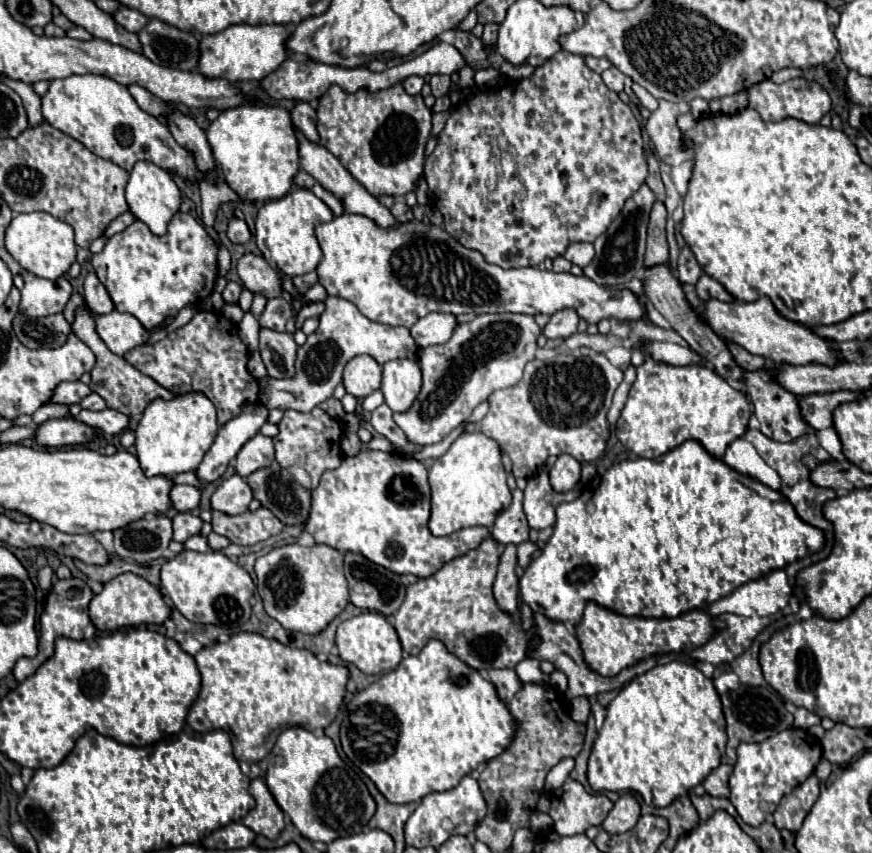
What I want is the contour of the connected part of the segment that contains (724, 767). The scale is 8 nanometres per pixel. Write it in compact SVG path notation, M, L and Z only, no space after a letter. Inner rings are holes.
M721 764L719 768L715 768L703 782L703 788L711 794L711 796L719 796L719 798L727 798L729 796L729 778L731 778L733 766L729 764Z

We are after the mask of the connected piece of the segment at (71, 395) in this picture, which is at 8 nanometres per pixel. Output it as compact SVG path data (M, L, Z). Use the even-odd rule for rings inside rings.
M61 382L55 386L53 396L51 396L51 404L63 404L63 406L71 406L75 402L81 402L87 394L91 394L89 386L85 386L83 382Z

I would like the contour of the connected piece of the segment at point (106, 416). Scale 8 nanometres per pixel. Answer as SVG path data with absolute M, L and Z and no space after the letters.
M105 408L101 412L81 410L77 420L97 428L101 434L121 434L129 428L129 416L125 416L117 410L111 410L111 408Z

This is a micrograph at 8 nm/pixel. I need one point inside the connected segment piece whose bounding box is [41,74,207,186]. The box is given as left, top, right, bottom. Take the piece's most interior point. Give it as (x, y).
(95, 110)

